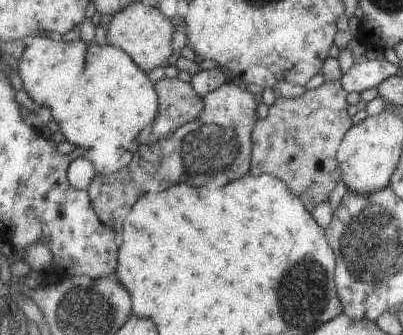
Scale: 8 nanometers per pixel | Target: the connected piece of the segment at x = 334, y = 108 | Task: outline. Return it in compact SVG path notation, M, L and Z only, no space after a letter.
M339 80L324 81L315 89L305 90L302 95L294 98L275 98L268 107L267 115L257 119L252 131L252 165L249 174L269 174L278 177L304 204L304 208L311 211L313 205L327 199L335 183L339 181L339 168L336 153L343 143L341 137L347 135L351 127L351 119L347 117L345 109L345 90Z

